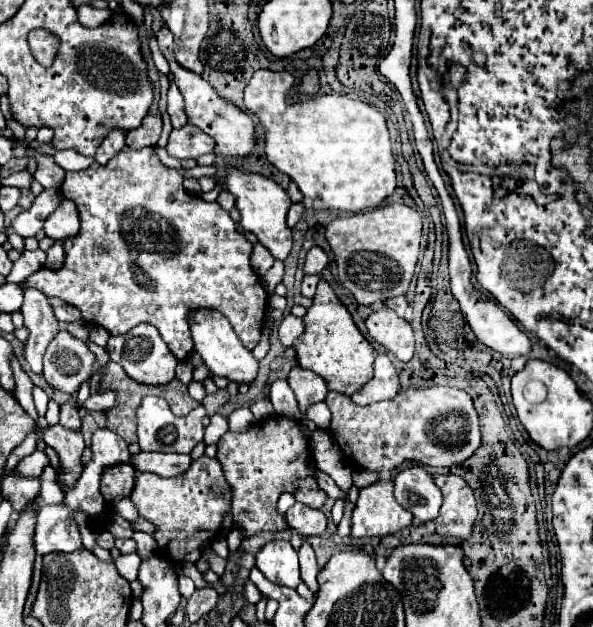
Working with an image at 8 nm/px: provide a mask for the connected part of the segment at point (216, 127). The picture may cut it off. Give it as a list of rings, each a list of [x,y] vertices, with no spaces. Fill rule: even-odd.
[[[163,27],[157,35],[157,43],[165,55],[165,59],[169,61],[171,65],[171,77],[175,81],[175,85],[179,87],[183,99],[185,99],[185,111],[187,111],[187,117],[189,117],[189,123],[191,125],[197,125],[201,131],[205,131],[207,135],[211,135],[215,139],[215,153],[217,155],[225,155],[225,157],[247,157],[247,155],[253,155],[255,153],[255,127],[253,127],[253,119],[251,115],[237,107],[235,103],[219,97],[219,93],[201,77],[201,75],[193,75],[193,73],[187,73],[185,77],[179,79],[179,71],[185,71],[175,59],[173,59],[173,33]],[[245,133],[245,137],[237,137]]]

